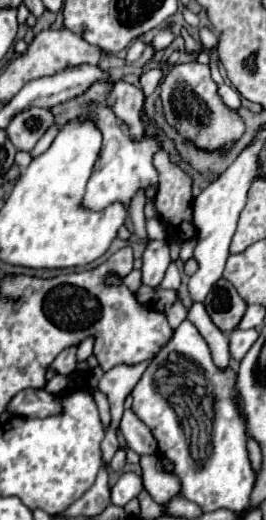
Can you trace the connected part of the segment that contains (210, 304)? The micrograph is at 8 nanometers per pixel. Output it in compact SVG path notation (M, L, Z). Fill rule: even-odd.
M219 279L205 301L205 309L211 321L223 333L231 333L239 325L239 319L243 319L243 311L247 309L247 303L243 301L243 297L239 297L239 293L229 281Z

